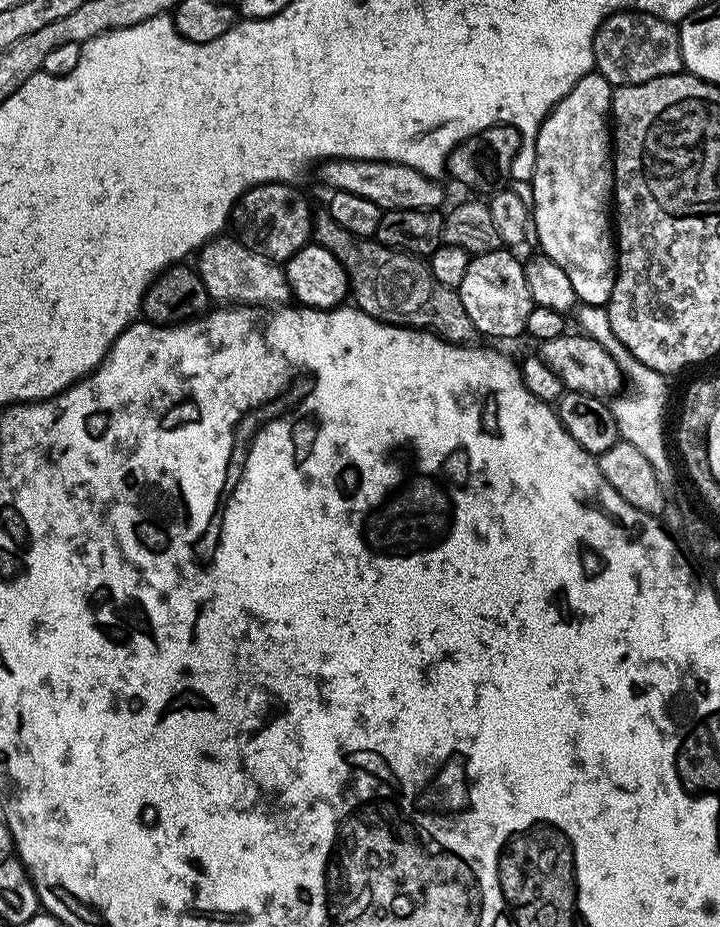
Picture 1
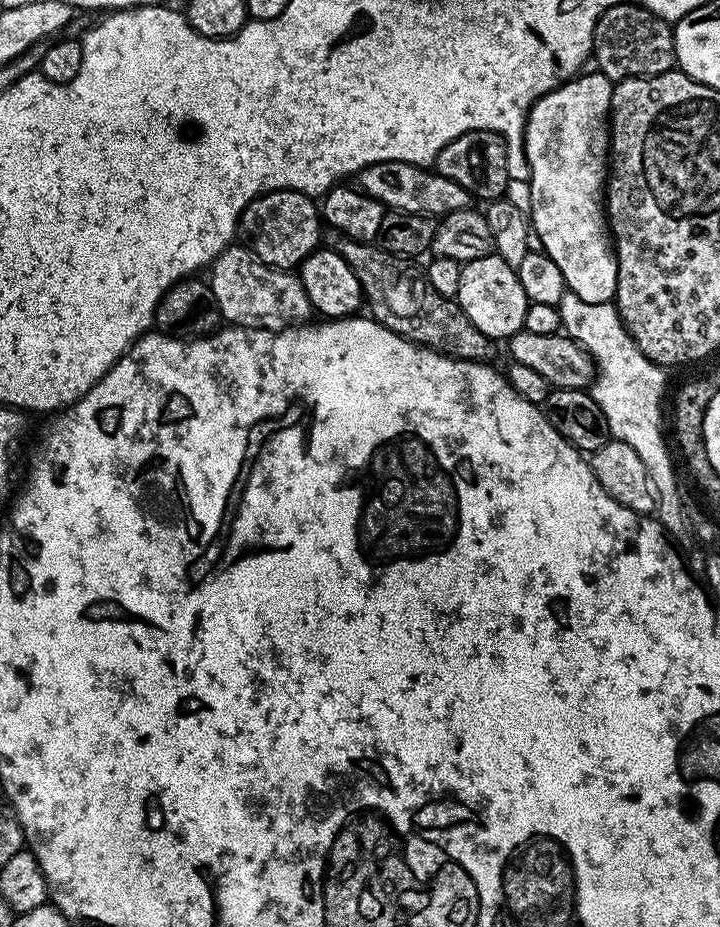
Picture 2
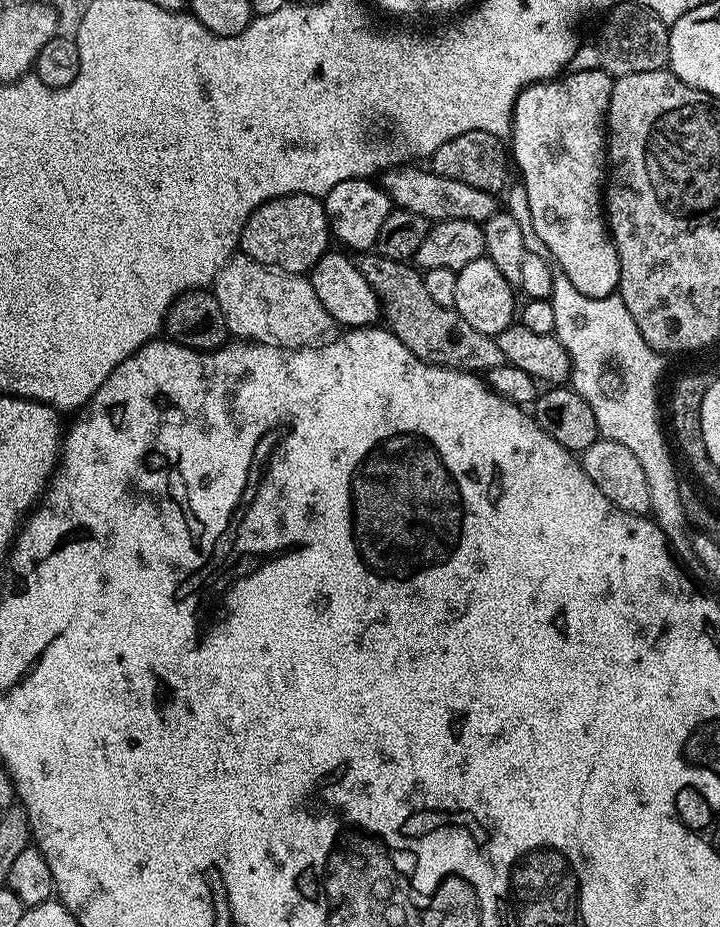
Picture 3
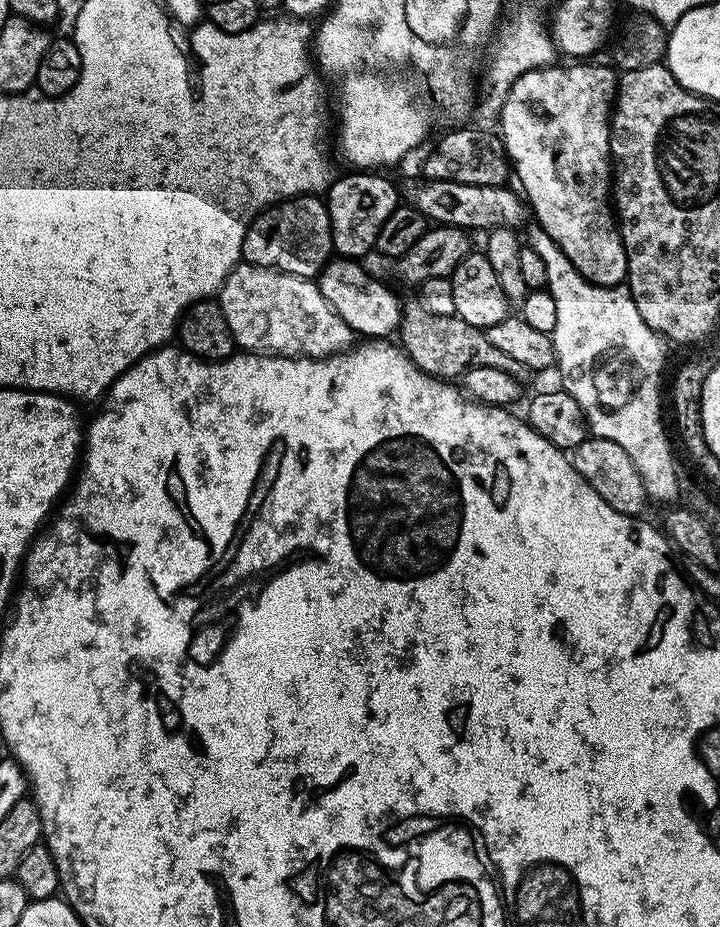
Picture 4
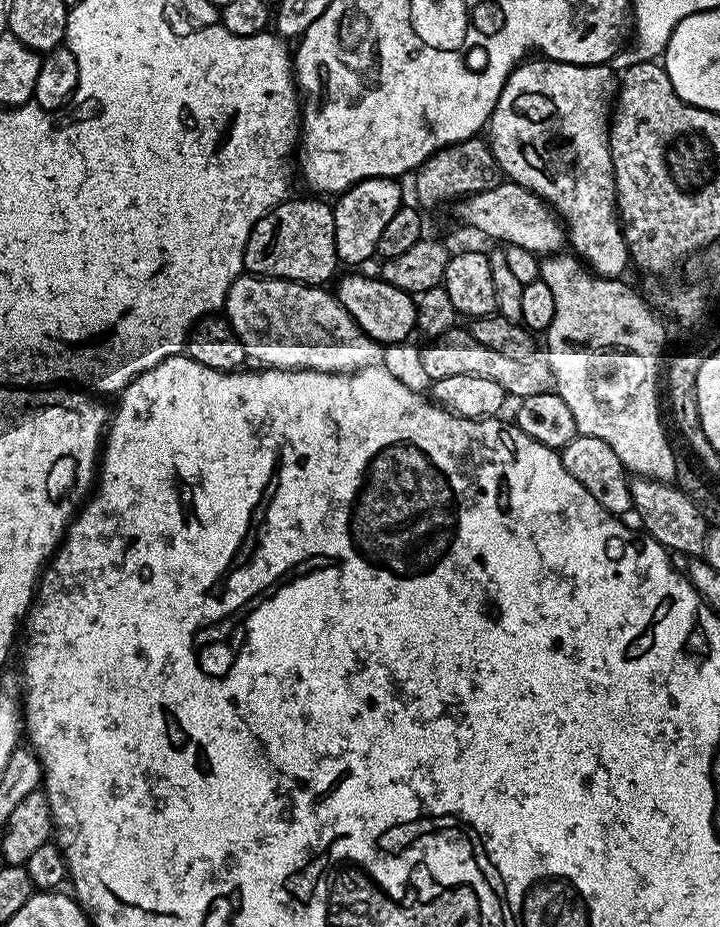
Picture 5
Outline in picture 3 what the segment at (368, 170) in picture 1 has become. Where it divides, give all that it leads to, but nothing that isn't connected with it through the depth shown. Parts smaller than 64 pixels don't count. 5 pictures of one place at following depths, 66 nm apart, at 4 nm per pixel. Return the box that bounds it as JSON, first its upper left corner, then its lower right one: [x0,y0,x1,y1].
[378,162,498,225]

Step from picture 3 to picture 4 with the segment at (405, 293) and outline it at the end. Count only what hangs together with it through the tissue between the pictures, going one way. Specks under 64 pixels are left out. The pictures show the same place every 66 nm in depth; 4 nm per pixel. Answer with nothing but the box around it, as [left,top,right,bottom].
[399,298,530,378]

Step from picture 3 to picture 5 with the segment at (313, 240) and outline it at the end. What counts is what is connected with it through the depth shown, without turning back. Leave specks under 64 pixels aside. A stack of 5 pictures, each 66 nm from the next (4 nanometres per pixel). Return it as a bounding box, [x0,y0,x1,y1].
[244,199,338,286]

